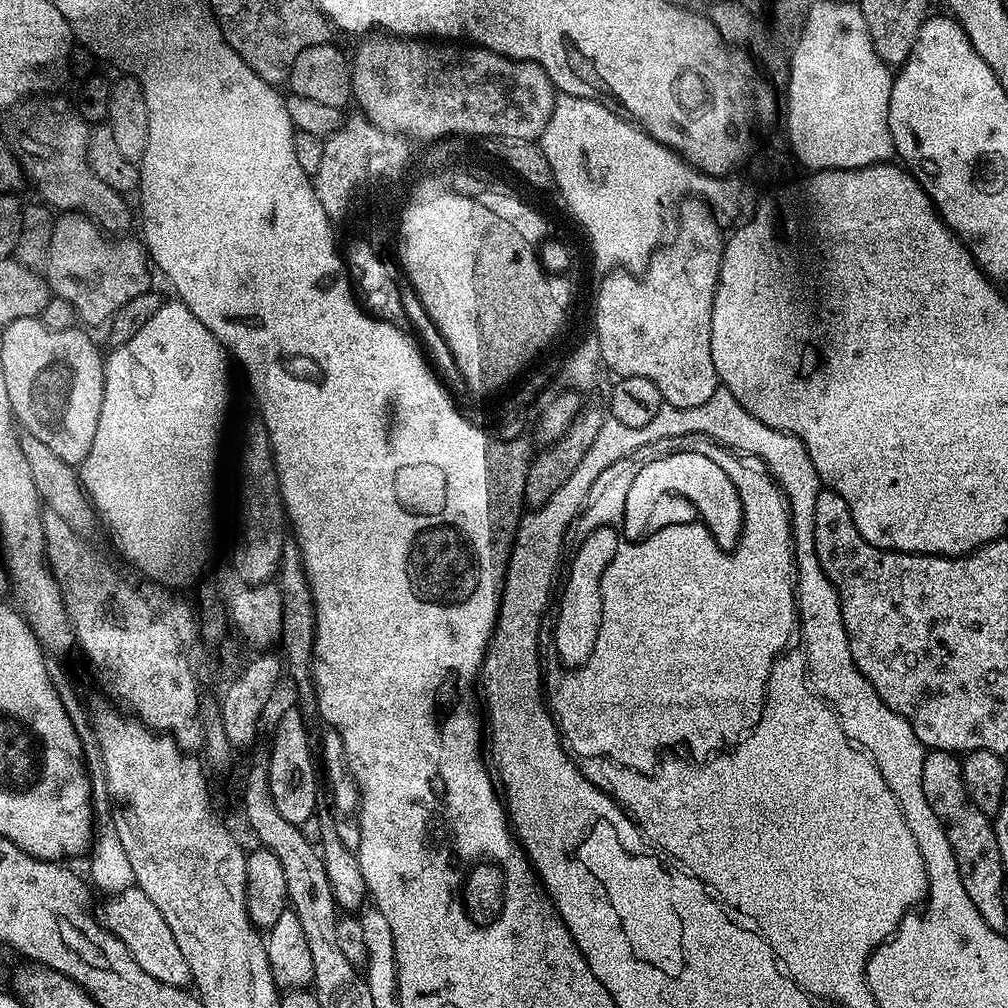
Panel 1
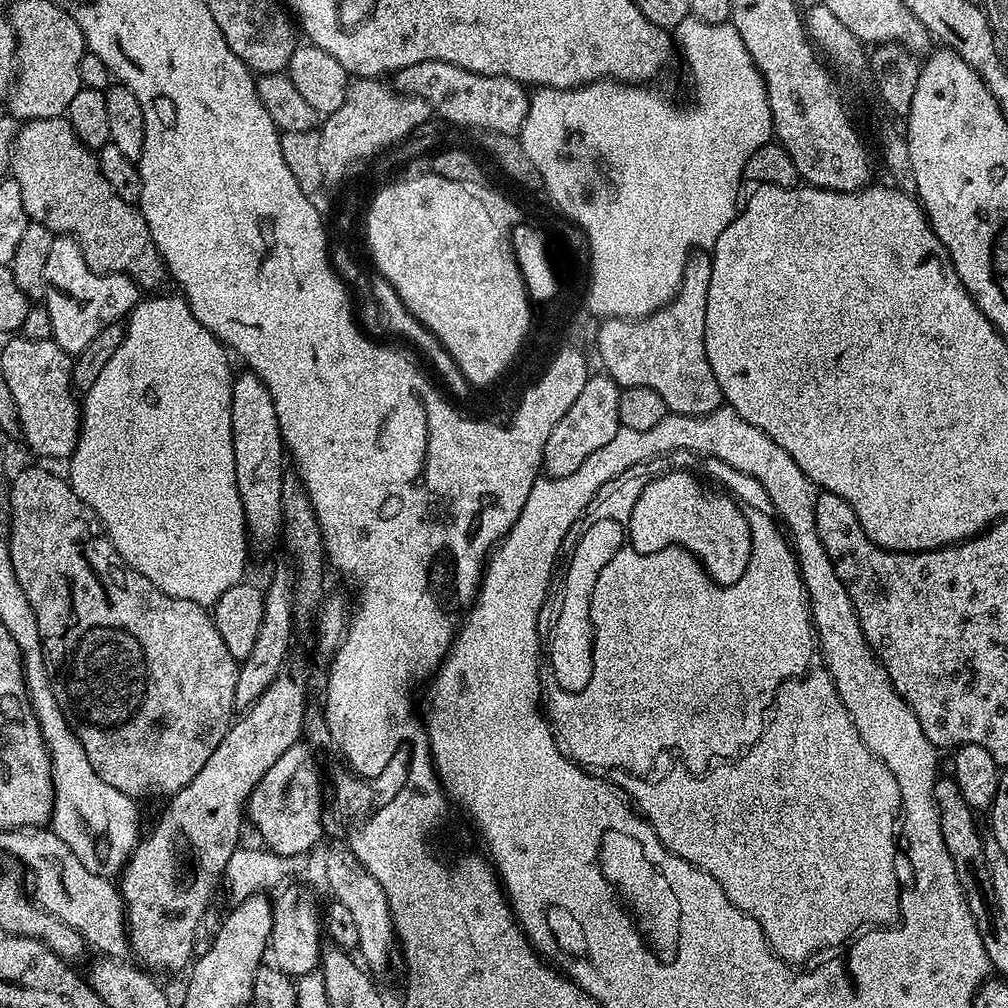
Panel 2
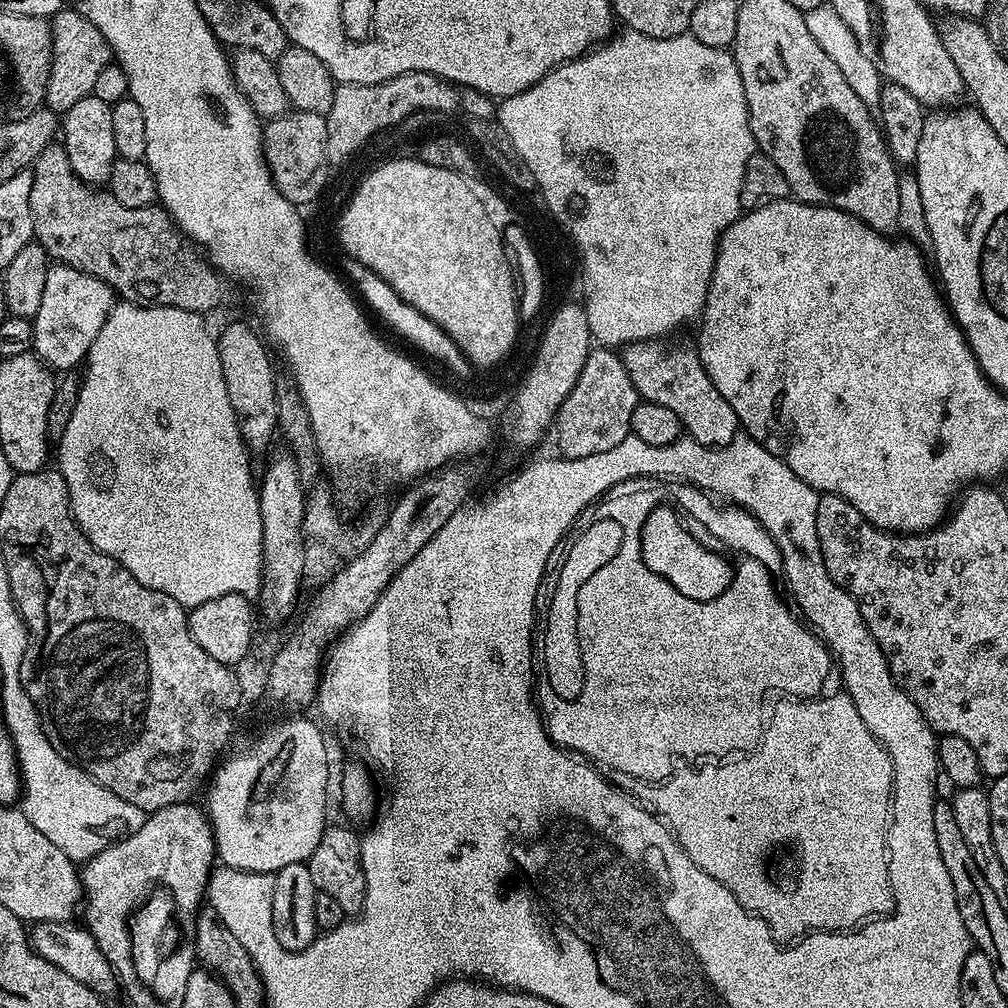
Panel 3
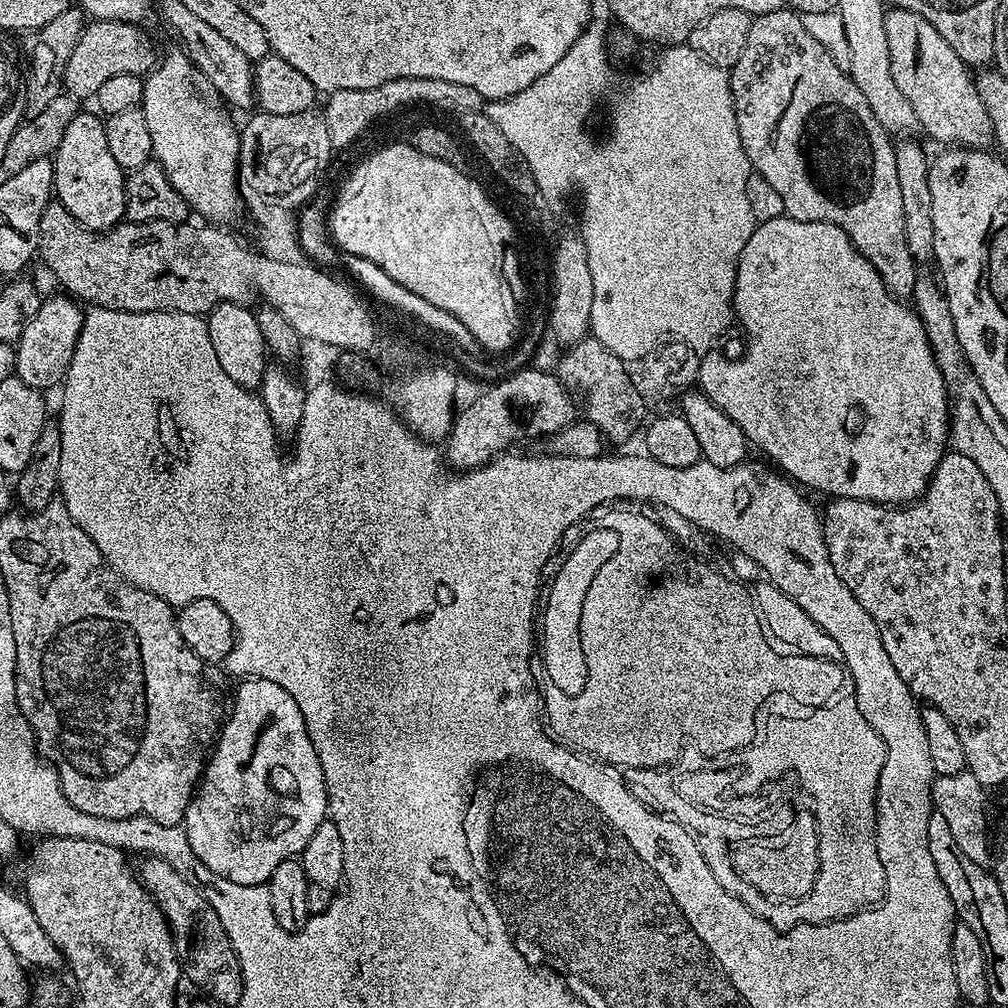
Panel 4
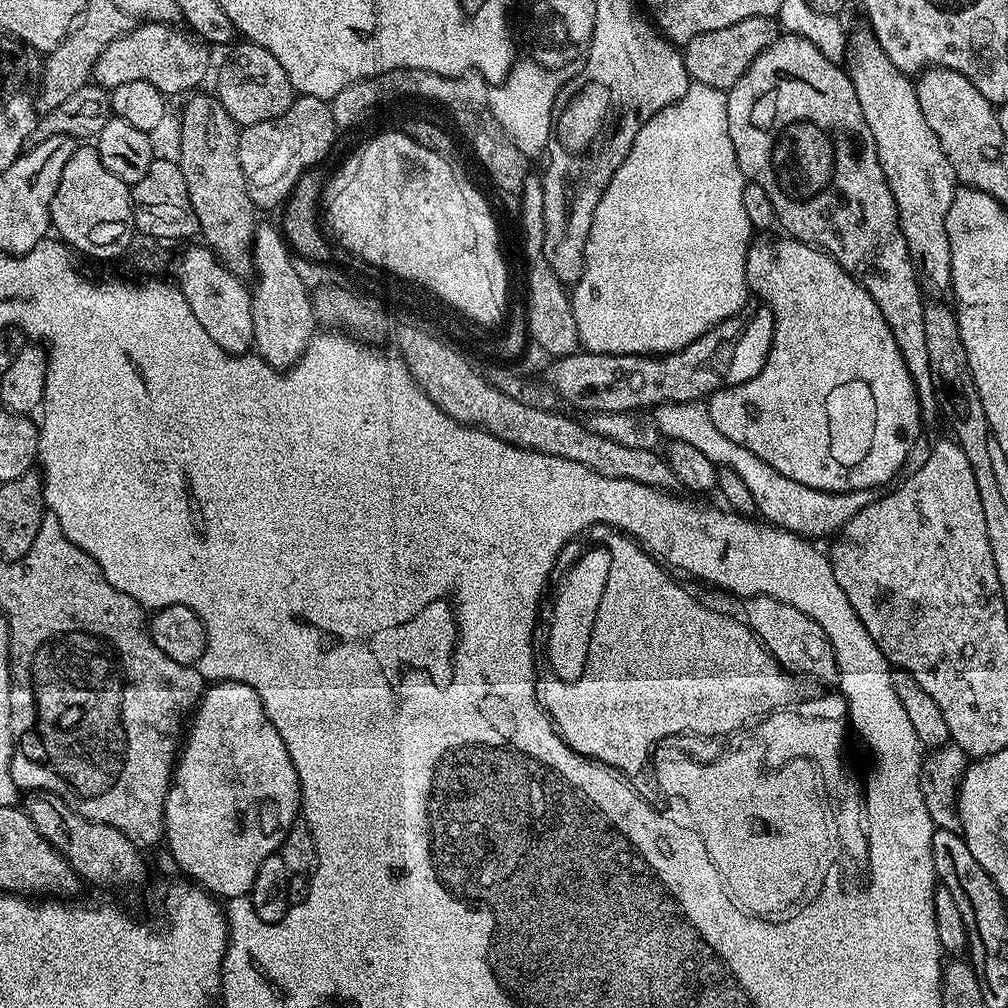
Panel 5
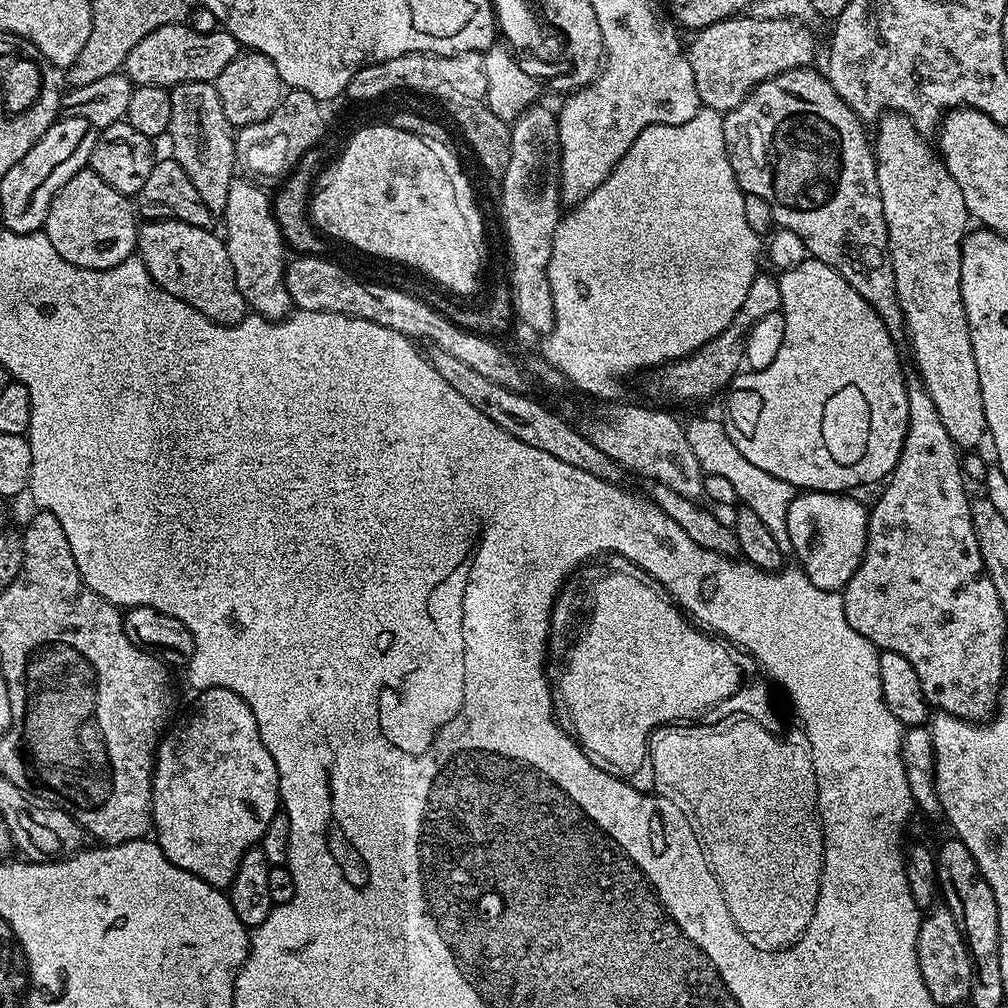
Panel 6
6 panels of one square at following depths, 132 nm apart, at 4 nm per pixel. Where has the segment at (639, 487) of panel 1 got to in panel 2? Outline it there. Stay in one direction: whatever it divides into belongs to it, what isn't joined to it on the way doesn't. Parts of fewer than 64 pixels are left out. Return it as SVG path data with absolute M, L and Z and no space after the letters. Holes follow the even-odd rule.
M672 468L669 472L650 474L650 478L642 480L640 490L626 514L630 518L630 538L628 544L634 544L640 552L650 550L674 550L674 544L684 542L692 550L702 540L711 542L716 554L724 564L724 582L732 582L746 566L748 548L750 548L750 520L739 503L727 491L715 492L707 488L696 476L688 472L679 472ZM698 524L698 534L706 534L702 540L692 540L688 534Z

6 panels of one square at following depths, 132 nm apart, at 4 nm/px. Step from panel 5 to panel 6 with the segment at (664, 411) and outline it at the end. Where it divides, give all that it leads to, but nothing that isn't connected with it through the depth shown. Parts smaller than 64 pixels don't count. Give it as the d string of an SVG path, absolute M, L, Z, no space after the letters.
M696 418L687 421L685 432L687 442L705 475L729 479L741 505L753 510L772 533L780 551L785 556L791 555L793 543L790 542L789 530L786 528L786 516L793 498L798 494L797 489L792 484L751 465L734 446L733 440L728 436L727 427L721 421L719 423L712 418Z

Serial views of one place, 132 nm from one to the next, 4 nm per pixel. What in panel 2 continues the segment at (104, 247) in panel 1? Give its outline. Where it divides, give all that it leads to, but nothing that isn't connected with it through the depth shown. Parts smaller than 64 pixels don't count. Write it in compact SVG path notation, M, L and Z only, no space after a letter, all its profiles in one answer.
M53 235L44 277L49 291L44 295L42 304L49 312L51 339L69 354L80 353L106 326L123 321L142 296L141 289L132 277L120 272L93 270L74 236Z

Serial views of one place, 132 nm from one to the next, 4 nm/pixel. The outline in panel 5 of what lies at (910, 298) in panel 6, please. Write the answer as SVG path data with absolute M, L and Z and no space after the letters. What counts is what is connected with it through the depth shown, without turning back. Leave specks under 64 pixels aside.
M870 30L863 31L853 31L848 37L846 71L852 80L854 94L858 94L862 118L866 118L870 134L874 134L878 162L882 162L882 174L886 174L890 194L894 194L908 253L927 283L929 280L934 287L947 289L952 283L952 267L950 238L946 238L946 214L950 214L950 202L954 202L958 177L934 130L926 123L922 106L918 106L913 77L890 62L876 41L876 35Z

